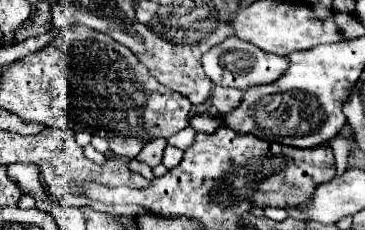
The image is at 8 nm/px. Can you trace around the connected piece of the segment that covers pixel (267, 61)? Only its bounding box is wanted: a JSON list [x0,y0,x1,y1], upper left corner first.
[202,36,290,90]

